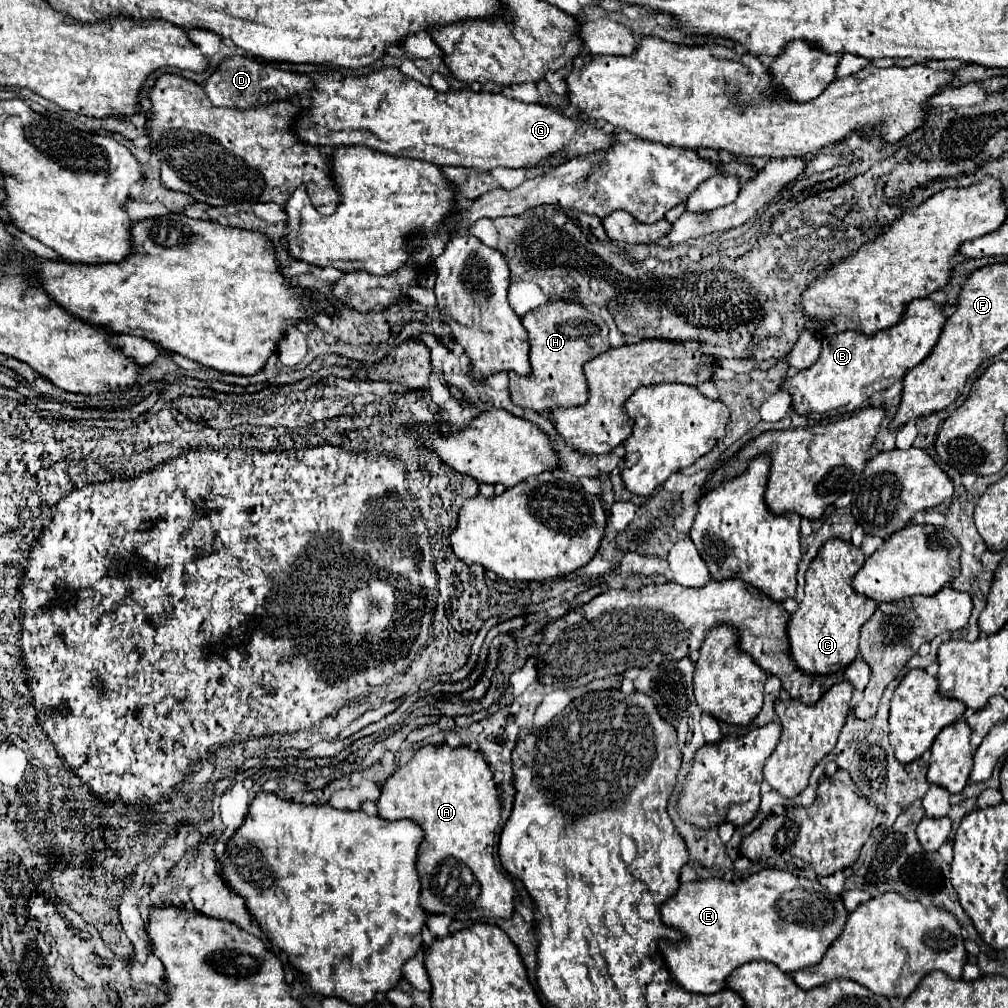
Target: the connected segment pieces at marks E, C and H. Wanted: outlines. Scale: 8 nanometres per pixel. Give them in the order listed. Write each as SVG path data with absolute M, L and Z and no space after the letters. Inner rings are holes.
M760 870L758 874L738 882L726 882L722 878L682 882L674 898L662 904L662 920L686 936L682 942L662 942L662 952L670 974L674 974L676 982L690 992L716 994L726 988L726 978L732 970L746 962L766 960L782 968L786 974L818 964L830 944L842 934L848 920L848 910L842 896L832 896L816 880L802 880L792 872Z
M828 540L822 552L806 570L804 600L788 624L790 654L808 674L832 674L844 670L858 654L862 624L874 614L876 602L852 588L854 574L862 568L866 556L858 546L846 540Z
M550 302L548 306L528 312L522 318L522 324L528 330L532 374L528 378L510 374L512 402L520 408L532 408L536 412L584 404L588 400L584 364L610 350L606 322L578 302ZM548 390L552 390L552 394L546 394Z

